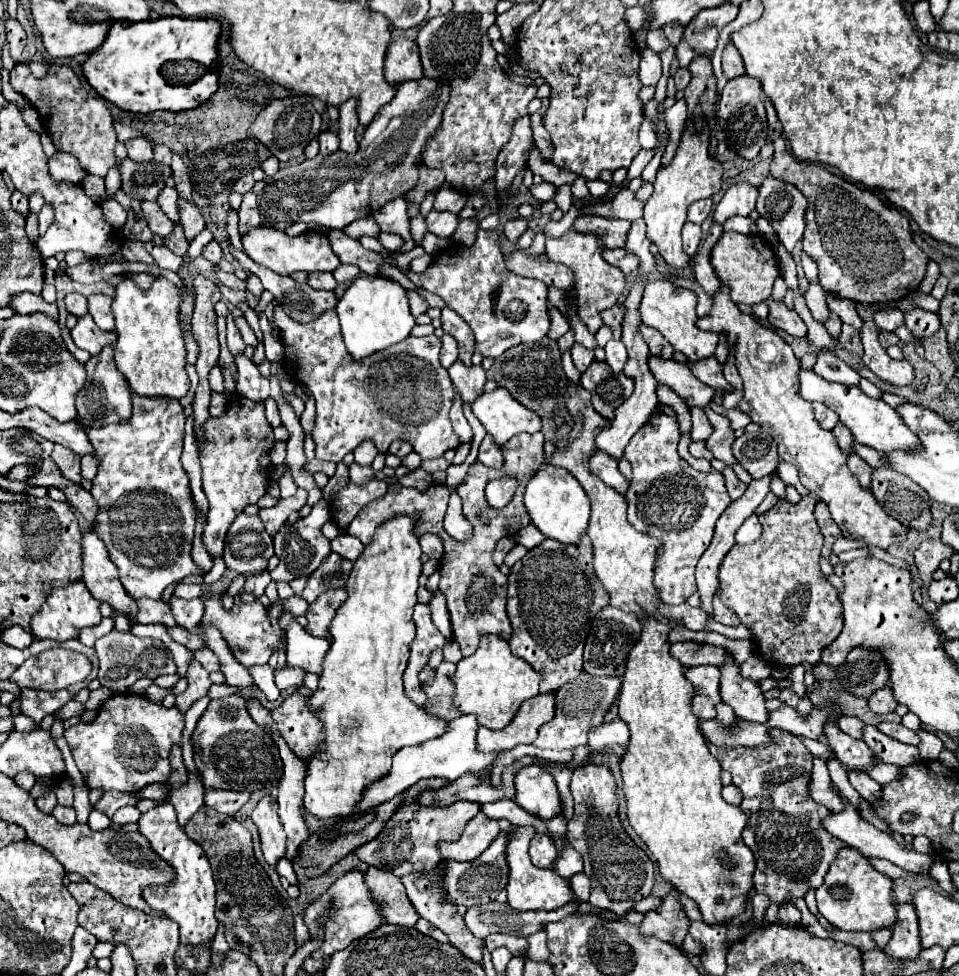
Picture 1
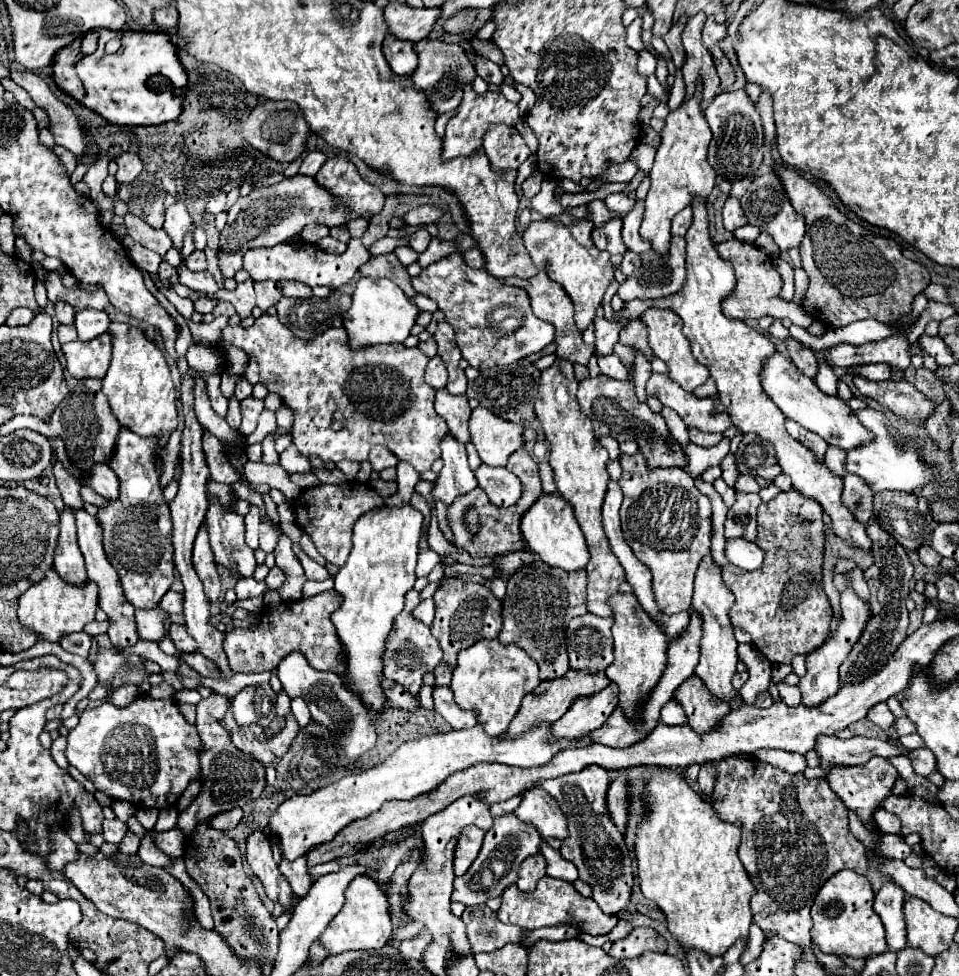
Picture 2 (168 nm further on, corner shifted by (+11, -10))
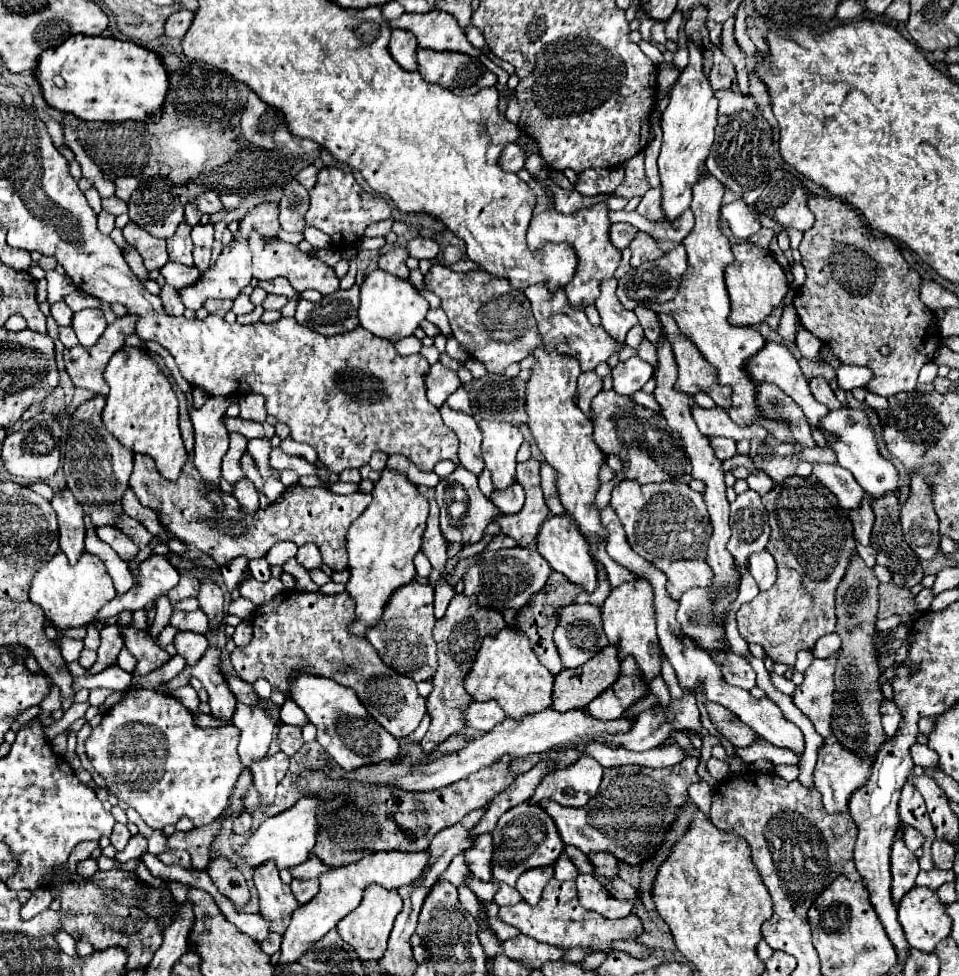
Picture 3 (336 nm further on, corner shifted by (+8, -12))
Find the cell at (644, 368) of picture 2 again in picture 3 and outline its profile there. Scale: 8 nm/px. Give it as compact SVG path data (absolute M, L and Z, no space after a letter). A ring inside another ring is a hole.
M629 247L621 251L621 260L619 265L614 273L614 277L616 279L622 278L630 269L630 259L631 259L631 251Z

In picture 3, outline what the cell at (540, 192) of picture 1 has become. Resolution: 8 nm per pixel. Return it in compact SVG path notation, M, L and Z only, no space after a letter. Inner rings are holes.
M686 209L678 219L674 221L666 221L660 219L658 223L650 223L646 221L642 215L638 213L626 213L626 211L608 211L608 217L616 223L616 221L626 221L626 223L634 223L640 231L650 233L656 241L672 241L672 243L682 243L684 237L694 229L694 213L690 209Z

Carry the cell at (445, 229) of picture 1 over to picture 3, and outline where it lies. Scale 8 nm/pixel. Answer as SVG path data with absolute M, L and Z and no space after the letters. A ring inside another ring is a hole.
M416 237L406 245L410 257L416 259L434 259L440 251L440 245L434 239L424 239L424 237Z

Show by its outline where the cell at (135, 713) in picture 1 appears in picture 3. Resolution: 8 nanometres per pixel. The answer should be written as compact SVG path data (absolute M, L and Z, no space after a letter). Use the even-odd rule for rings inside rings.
M130 687L124 701L112 707L84 741L86 757L104 779L106 789L124 801L128 807L136 809L144 823L152 829L164 829L166 825L176 825L178 817L186 815L196 827L214 821L226 807L230 791L240 775L242 763L238 761L238 735L234 725L200 729L192 723L192 713L172 695L148 689Z

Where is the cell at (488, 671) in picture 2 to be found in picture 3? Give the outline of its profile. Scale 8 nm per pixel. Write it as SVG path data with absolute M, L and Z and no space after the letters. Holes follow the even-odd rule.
M510 627L502 629L494 637L484 637L472 669L464 677L464 689L472 701L494 699L508 717L514 717L514 721L520 721L526 713L540 713L542 709L550 707L552 683L554 675L532 653L526 637Z

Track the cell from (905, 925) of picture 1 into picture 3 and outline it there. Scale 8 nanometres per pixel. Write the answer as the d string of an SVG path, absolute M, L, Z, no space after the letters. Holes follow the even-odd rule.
M898 831L896 841L892 845L892 897L896 905L914 887L918 871L920 869L918 869L916 855L910 849L906 849L902 835Z

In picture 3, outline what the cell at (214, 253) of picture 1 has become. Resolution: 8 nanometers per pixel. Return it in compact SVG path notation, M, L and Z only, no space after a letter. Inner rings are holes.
M194 249L194 265L200 269L200 271L206 271L210 267L210 249Z

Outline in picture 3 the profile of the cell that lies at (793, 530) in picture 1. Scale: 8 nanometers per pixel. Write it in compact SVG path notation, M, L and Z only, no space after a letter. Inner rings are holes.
M788 477L778 483L770 493L762 497L762 503L770 515L772 535L766 545L766 551L772 553L778 565L776 583L768 591L760 591L750 603L744 603L738 613L738 631L748 643L758 643L774 663L784 663L794 667L796 653L802 649L814 649L816 641L822 635L834 633L836 629L836 611L834 611L834 591L844 577L850 555L854 553L854 535L848 511L844 511L836 497L816 481L816 477Z

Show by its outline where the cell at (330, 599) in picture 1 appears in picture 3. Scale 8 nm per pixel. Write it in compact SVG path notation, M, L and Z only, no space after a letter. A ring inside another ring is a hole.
M282 591L274 599L266 607L270 611L262 614L257 611L254 615L252 641L236 647L230 655L238 677L248 683L264 677L272 687L278 687L290 697L286 677L294 669L324 675L340 685L352 687L368 713L394 737L406 737L420 725L426 713L426 699L418 693L416 683L384 665L364 637L348 633L348 625L354 621L354 601L350 601L346 591L338 595Z

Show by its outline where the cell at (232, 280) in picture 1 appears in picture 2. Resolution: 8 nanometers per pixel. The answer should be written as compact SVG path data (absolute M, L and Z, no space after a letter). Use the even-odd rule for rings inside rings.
M183 263L177 265L177 275L179 275L179 283L187 285L193 291L203 291L203 293L215 293L219 291L213 275L209 271L201 271L201 273L193 273L189 271Z

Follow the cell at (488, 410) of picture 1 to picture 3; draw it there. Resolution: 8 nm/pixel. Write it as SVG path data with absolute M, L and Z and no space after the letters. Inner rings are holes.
M478 421L480 431L484 433L482 439L482 455L484 455L484 465L486 469L492 473L492 483L496 489L504 489L508 485L512 485L516 481L514 469L516 469L516 453L522 445L522 433L518 427L510 425L510 423L502 423L502 421Z

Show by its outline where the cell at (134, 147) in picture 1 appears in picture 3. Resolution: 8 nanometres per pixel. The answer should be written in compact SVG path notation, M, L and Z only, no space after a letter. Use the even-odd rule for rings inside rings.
M118 177L114 183L116 183L116 197L128 201L140 181L138 181L138 177Z

